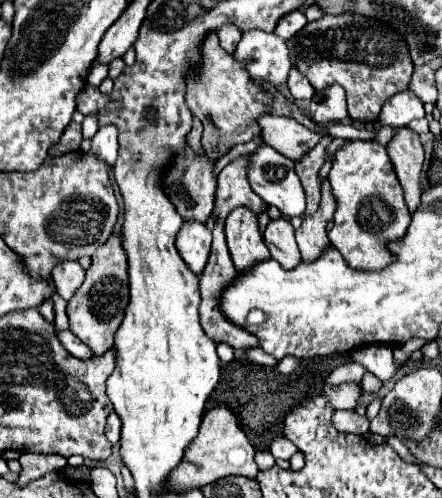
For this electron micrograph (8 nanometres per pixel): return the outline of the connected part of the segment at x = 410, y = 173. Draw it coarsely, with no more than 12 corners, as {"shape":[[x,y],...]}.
{"shape":[[402,126],[386,148],[414,214],[422,196],[424,148]]}

